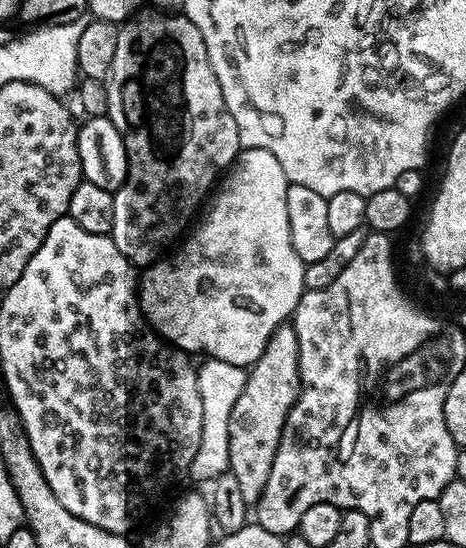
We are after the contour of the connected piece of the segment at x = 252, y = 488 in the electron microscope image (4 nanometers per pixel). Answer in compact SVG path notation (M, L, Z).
M293 323L281 324L268 338L268 346L256 363L250 365L240 396L228 418L229 471L236 478L244 502L257 505L272 474L272 462L286 430L286 419L302 390L300 342L296 342Z

